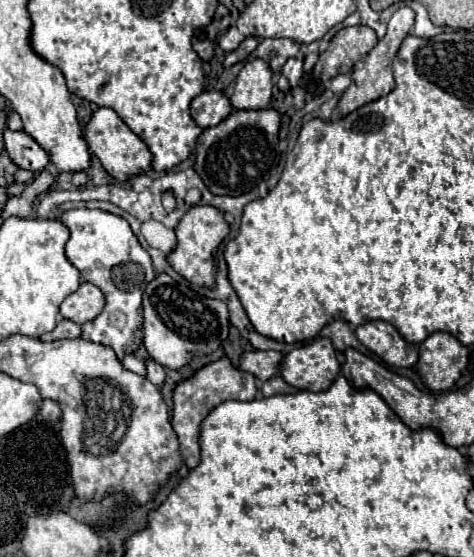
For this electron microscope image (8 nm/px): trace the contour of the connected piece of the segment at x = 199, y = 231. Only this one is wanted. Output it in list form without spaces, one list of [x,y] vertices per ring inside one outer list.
[[[195,205],[191,207],[175,227],[177,233],[177,245],[175,249],[167,255],[169,265],[183,275],[189,283],[203,285],[203,287],[213,287],[215,279],[215,253],[219,243],[227,237],[229,225],[223,219],[223,213],[211,205]]]

